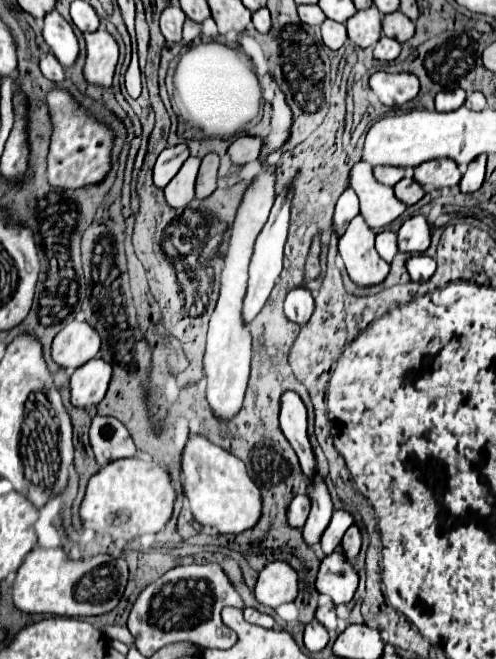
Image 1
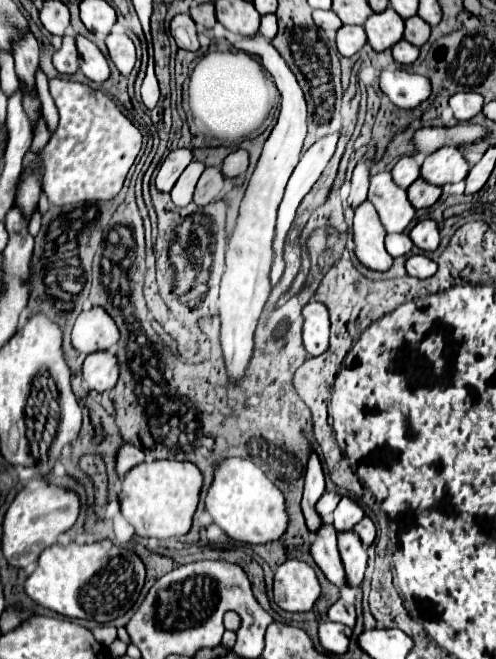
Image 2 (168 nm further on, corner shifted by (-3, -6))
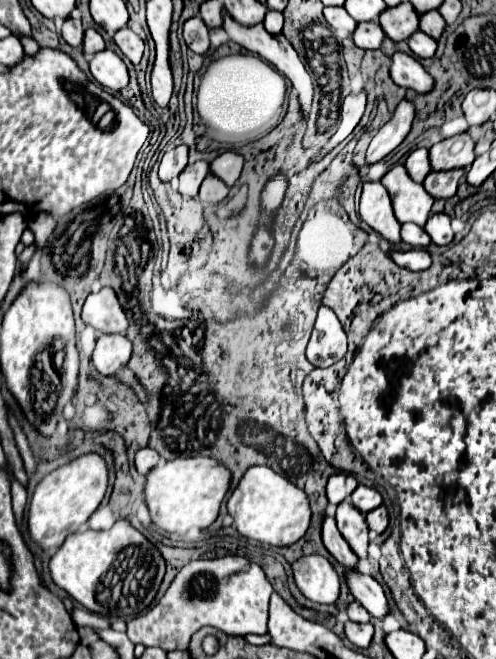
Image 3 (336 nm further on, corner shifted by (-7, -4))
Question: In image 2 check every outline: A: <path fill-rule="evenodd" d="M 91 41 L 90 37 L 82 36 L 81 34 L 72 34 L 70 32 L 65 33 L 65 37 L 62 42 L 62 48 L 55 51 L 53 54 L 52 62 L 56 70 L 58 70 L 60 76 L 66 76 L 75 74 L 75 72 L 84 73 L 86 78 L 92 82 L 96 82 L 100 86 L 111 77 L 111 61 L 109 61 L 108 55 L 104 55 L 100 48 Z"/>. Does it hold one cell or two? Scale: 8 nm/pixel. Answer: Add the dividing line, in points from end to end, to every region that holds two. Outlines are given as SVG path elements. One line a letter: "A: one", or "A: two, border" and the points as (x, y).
A: two, border (74, 34), (74, 44), (80, 58), (78, 61), (79, 69)

